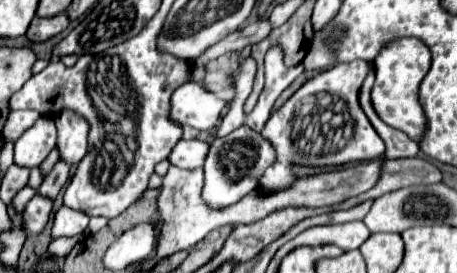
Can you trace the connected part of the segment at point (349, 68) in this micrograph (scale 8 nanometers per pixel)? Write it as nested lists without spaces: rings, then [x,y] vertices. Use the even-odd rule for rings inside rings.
[[[351,61],[351,63],[333,65],[331,69],[321,71],[317,75],[313,75],[311,79],[307,79],[277,111],[271,113],[269,121],[265,123],[263,137],[269,139],[271,145],[275,147],[277,161],[269,167],[269,171],[263,173],[263,177],[259,181],[259,187],[265,193],[285,189],[291,185],[291,181],[295,179],[295,173],[289,167],[291,163],[301,163],[307,167],[325,167],[325,165],[345,165],[345,163],[371,161],[371,159],[383,157],[385,143],[377,135],[377,131],[373,129],[373,125],[369,123],[367,115],[363,113],[363,109],[359,105],[359,91],[361,91],[365,77],[369,75],[369,71],[371,71],[371,67],[367,61]],[[341,105],[347,105],[347,111],[339,111]]]

